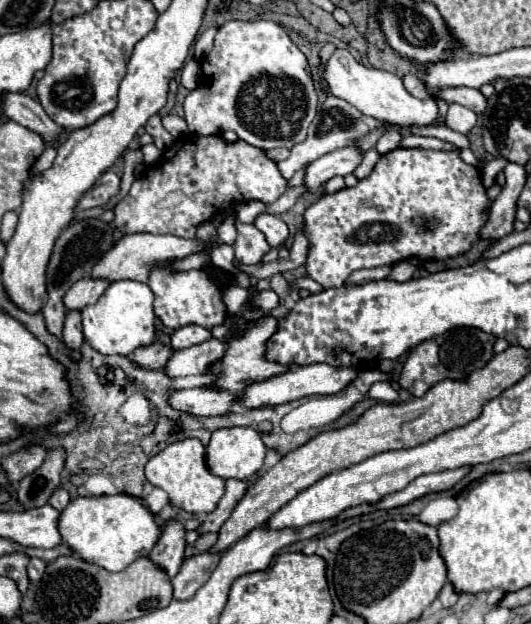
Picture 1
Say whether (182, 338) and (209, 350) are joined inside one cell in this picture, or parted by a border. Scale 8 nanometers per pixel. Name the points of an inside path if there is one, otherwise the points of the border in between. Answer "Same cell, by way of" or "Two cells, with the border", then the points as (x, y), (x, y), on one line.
Two cells, with the border (175, 350), (180, 351), (180, 349), (187, 349), (192, 347), (192, 345), (199, 345), (212, 337)

